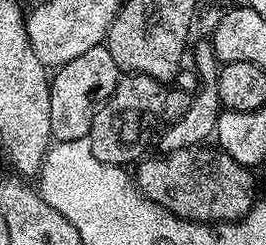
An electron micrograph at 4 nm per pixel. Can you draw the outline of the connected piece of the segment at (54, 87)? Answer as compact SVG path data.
M105 43L84 50L80 58L62 65L49 77L51 96L51 137L57 142L76 142L89 137L96 114L112 98L120 73Z

